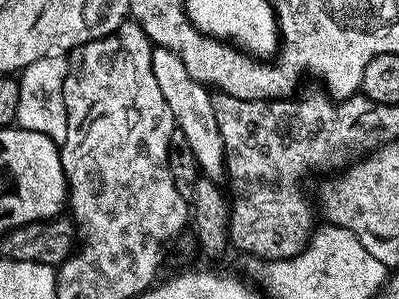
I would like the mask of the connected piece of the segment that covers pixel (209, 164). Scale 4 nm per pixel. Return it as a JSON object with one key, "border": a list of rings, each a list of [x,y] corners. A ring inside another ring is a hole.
{"border":[[[154,47],[151,70],[155,74],[155,82],[159,82],[163,99],[167,106],[171,106],[176,131],[181,132],[183,138],[187,138],[187,146],[191,146],[191,154],[195,154],[200,175],[209,180],[220,181],[225,176],[225,151],[219,126],[215,122],[210,89],[195,82],[195,78],[187,74],[187,66],[183,66],[177,55],[166,48]]]}

